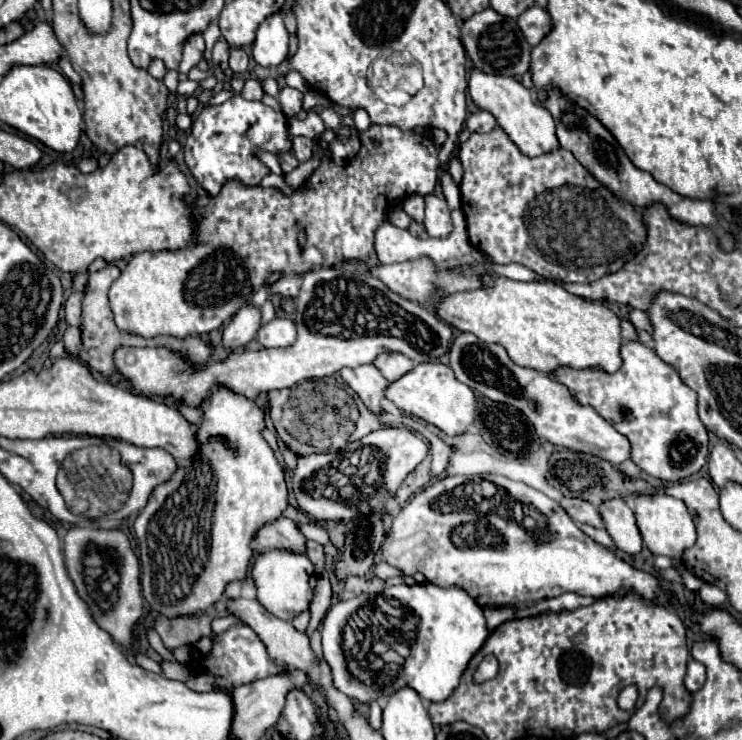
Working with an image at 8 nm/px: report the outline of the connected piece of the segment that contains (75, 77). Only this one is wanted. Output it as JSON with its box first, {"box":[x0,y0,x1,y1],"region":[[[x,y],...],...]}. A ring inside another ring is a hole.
{"box":[58,57,82,85],"region":[[[62,57],[58,65],[60,65],[60,69],[62,69],[62,73],[64,73],[64,75],[66,75],[66,77],[68,77],[68,79],[70,79],[72,83],[78,83],[78,85],[82,85],[82,83],[80,83],[80,81],[82,81],[82,79],[80,79],[80,75],[78,75],[78,73],[74,71],[74,67],[72,67],[72,63],[70,63],[70,61],[66,59],[66,57]]]}

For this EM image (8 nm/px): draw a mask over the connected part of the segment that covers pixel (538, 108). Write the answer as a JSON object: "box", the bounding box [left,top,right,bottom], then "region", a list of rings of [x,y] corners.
{"box":[468,67,560,157],"region":[[[472,67],[468,73],[468,93],[480,109],[490,111],[496,117],[498,125],[506,131],[506,135],[518,145],[518,149],[524,155],[538,157],[542,153],[550,153],[560,147],[556,139],[556,125],[550,111],[542,105],[536,105],[532,101],[532,93],[514,77],[486,75],[484,71],[478,71],[476,67]]]}

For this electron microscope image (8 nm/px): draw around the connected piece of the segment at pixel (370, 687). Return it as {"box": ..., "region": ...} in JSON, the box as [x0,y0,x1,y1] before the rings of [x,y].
{"box":[322,583,490,703],"region":[[[422,583],[422,585],[398,585],[398,587],[390,587],[390,595],[386,595],[386,597],[394,597],[394,599],[398,599],[400,603],[402,603],[402,607],[410,607],[410,611],[414,611],[416,615],[418,615],[418,628],[417,628],[417,637],[414,639],[414,643],[410,643],[410,655],[404,659],[404,663],[402,665],[398,665],[398,663],[394,663],[394,661],[384,661],[382,659],[382,655],[378,655],[378,653],[374,653],[372,651],[372,647],[366,647],[364,643],[366,643],[366,637],[364,639],[354,639],[354,647],[350,649],[350,645],[348,645],[348,651],[346,651],[346,647],[342,647],[342,639],[344,639],[344,627],[346,627],[346,619],[350,619],[350,601],[340,601],[340,603],[336,603],[336,605],[332,605],[330,607],[330,611],[326,613],[326,617],[324,617],[324,621],[322,621],[322,651],[324,651],[324,659],[326,659],[326,663],[332,667],[332,675],[334,675],[334,685],[342,691],[342,693],[346,693],[350,699],[356,699],[356,701],[362,701],[362,703],[370,703],[372,699],[376,699],[378,697],[378,693],[380,695],[392,695],[394,691],[398,691],[398,689],[402,689],[404,685],[408,685],[408,687],[412,687],[422,699],[426,699],[426,701],[444,701],[444,699],[448,699],[448,695],[454,691],[454,687],[458,687],[458,681],[460,681],[460,675],[464,673],[464,669],[466,669],[466,665],[468,665],[468,661],[474,657],[474,653],[484,645],[484,641],[488,639],[488,635],[490,635],[490,631],[486,629],[486,621],[484,621],[484,615],[482,615],[482,607],[466,593],[466,591],[462,591],[462,587],[450,587],[450,589],[444,589],[444,587],[438,587],[438,585],[432,585],[432,583]]]}

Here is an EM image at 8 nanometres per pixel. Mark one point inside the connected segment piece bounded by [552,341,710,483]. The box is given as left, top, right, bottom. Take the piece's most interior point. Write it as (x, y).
(646, 401)

